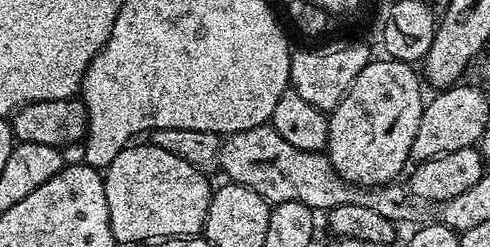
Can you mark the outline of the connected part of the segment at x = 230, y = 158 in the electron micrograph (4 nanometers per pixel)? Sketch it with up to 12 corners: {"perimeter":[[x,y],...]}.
{"perimeter":[[271,124],[227,135],[218,166],[270,204],[362,204],[397,224],[400,184],[352,186]]}

